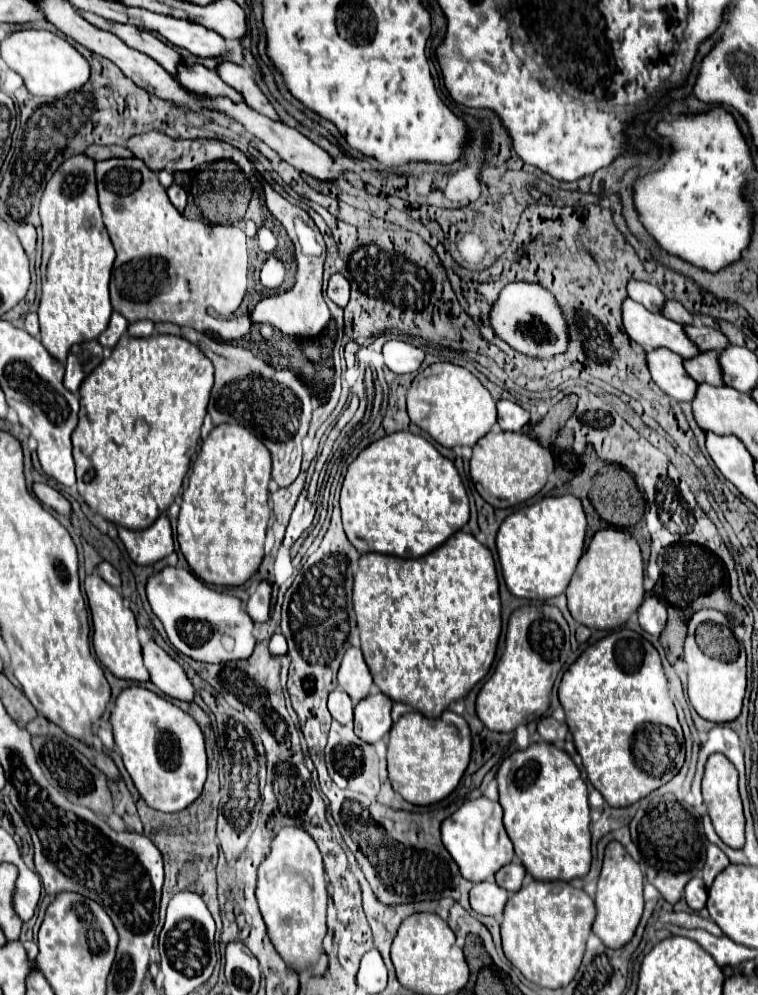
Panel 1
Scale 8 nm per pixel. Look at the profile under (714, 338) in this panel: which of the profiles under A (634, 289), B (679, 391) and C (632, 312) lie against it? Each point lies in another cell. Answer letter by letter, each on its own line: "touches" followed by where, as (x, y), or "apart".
A: apart
B: apart
C: touches (690, 339)

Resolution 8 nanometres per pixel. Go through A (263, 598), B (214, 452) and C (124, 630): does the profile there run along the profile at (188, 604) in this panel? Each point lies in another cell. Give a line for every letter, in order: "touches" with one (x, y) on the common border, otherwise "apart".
A: touches (248, 615)
B: touches (193, 573)
C: apart

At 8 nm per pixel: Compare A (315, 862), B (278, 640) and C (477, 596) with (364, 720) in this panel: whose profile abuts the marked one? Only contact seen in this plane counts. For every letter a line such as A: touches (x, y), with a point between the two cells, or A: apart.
A: apart
B: apart
C: touches (383, 693)

